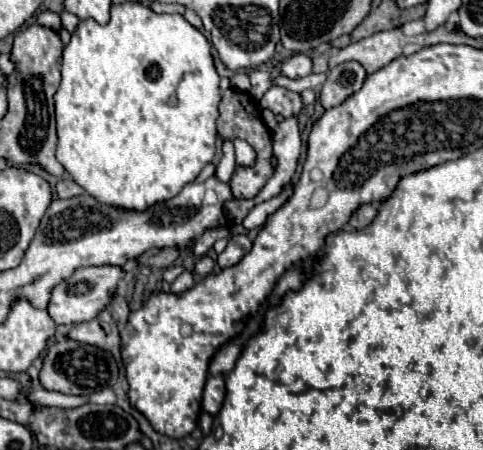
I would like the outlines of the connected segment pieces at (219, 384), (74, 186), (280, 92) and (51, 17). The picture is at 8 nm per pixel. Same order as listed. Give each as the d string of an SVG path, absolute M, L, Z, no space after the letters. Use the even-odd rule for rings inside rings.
M209 376L203 392L203 410L211 416L217 416L225 400L225 380L223 376Z
M67 178L67 180L61 180L61 182L55 186L55 192L57 192L59 198L73 198L73 196L83 194L85 190L83 190L75 180Z
M273 86L269 88L263 98L259 100L259 104L267 110L271 110L275 116L293 116L293 114L299 114L301 108L303 108L303 102L301 102L301 94L297 92L291 92L287 88L279 88L279 86Z
M41 12L41 14L37 16L37 24L47 26L47 28L51 28L51 30L55 30L55 32L61 28L59 14L55 14L55 12Z

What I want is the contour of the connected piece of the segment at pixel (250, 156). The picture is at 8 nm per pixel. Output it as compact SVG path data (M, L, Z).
M235 140L235 154L237 154L237 164L241 166L251 166L255 162L253 148L243 140Z

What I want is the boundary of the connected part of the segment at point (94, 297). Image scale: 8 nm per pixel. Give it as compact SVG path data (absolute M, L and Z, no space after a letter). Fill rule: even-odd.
M89 266L79 268L73 272L71 280L65 280L63 284L55 286L55 292L51 296L51 304L47 312L57 324L79 324L93 320L101 310L107 308L111 298L115 296L119 282L125 278L125 270L121 266Z

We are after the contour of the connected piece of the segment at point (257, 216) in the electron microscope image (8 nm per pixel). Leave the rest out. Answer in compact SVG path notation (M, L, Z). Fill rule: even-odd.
M293 186L285 188L279 196L275 196L275 198L271 198L271 200L267 200L267 202L263 202L263 204L257 204L257 206L247 214L247 218L243 220L243 226L245 226L247 230L253 230L253 228L263 226L263 224L265 224L265 220L267 220L267 216L269 216L271 212L275 212L277 208L281 208L281 206L283 206L283 202L287 200L287 196L291 196L291 188L293 188Z

